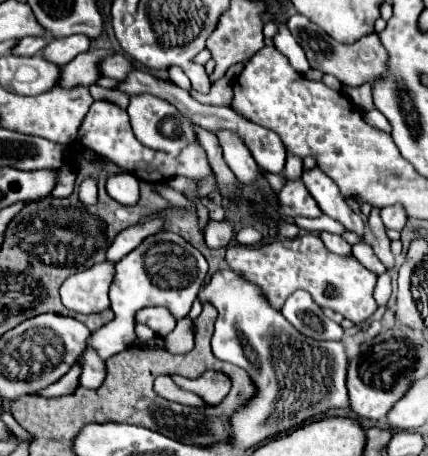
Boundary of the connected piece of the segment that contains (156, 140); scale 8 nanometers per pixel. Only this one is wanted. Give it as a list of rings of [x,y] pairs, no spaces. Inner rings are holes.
[[[149,94],[131,96],[127,112],[131,118],[131,128],[133,128],[135,138],[151,150],[161,150],[167,154],[179,154],[181,150],[187,148],[189,142],[197,140],[197,134],[193,130],[193,122],[187,120],[183,114],[179,114],[179,110],[173,104],[169,104],[167,100],[161,100],[161,98],[149,96]]]

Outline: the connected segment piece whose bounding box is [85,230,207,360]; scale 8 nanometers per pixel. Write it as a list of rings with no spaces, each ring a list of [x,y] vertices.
[[[161,230],[153,236],[147,236],[135,250],[131,250],[123,260],[115,264],[115,278],[109,288],[109,300],[115,318],[99,330],[91,332],[85,350],[93,348],[101,360],[107,360],[119,350],[131,346],[135,342],[135,312],[145,306],[165,306],[175,320],[185,318],[201,284],[205,282],[205,274],[207,260],[179,234]]]

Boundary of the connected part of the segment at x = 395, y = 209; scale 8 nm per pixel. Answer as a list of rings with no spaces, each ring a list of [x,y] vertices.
[[[387,206],[381,210],[381,220],[385,228],[393,228],[393,230],[403,230],[405,226],[405,218],[407,214],[403,214],[401,206]]]

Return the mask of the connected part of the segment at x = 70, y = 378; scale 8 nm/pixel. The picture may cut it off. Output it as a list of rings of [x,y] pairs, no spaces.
[[[71,366],[71,370],[69,370],[65,376],[61,376],[57,382],[49,384],[47,388],[39,390],[39,392],[37,392],[37,396],[45,396],[45,398],[57,398],[57,396],[71,394],[71,392],[77,388],[79,374],[81,374],[81,368],[79,368],[79,366]]]

